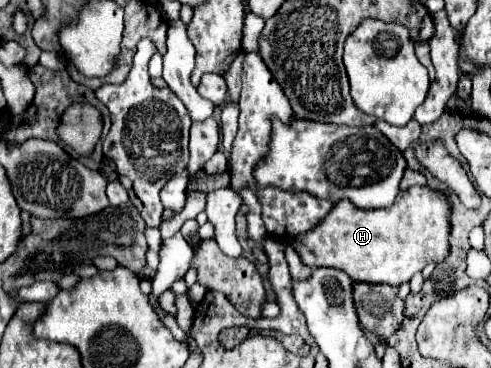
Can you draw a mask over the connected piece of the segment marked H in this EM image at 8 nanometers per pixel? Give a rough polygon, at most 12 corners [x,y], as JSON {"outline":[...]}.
{"outline":[[341,200],[289,244],[311,268],[401,286],[447,258],[451,202]]}

